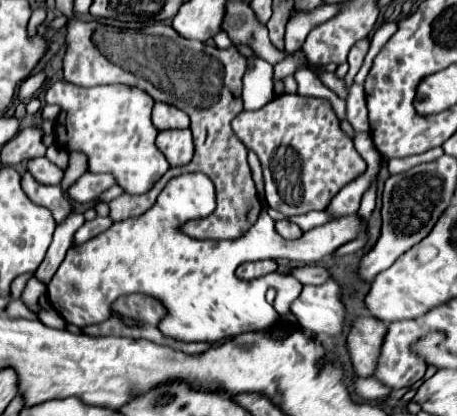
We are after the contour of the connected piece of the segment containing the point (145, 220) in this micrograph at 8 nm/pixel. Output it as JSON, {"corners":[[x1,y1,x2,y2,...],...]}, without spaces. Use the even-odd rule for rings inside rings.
{"corners":[[195,172,173,178,145,214,115,222,99,236,69,250,47,286,49,304,69,324,85,328,111,318,111,304,121,294,141,292,165,304,167,316,157,324,165,336,183,342,217,342,225,336,263,330,279,322,275,308,265,302,271,276,239,280,235,276,239,264,287,256,301,264,315,264,365,230,361,216,351,214,303,232,297,240,285,240,277,234,275,220,261,212,255,226,235,240,193,240,181,232,187,220,205,218,213,210,215,186,205,174],[233,290,239,292,233,296]]}

